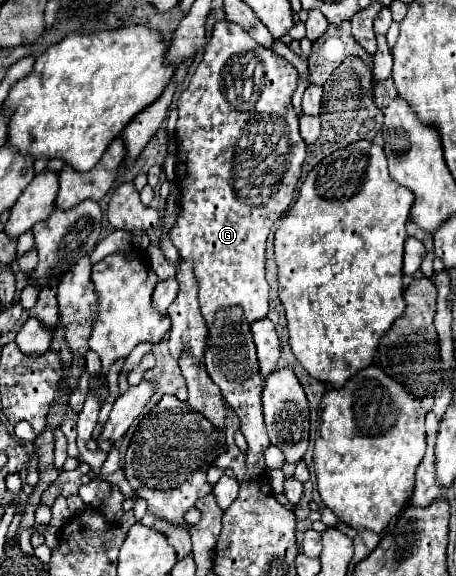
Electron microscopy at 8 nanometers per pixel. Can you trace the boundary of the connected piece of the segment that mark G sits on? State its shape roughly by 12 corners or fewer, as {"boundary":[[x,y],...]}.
{"boundary":[[221,20],[177,102],[171,240],[207,324],[267,316],[297,70]]}

